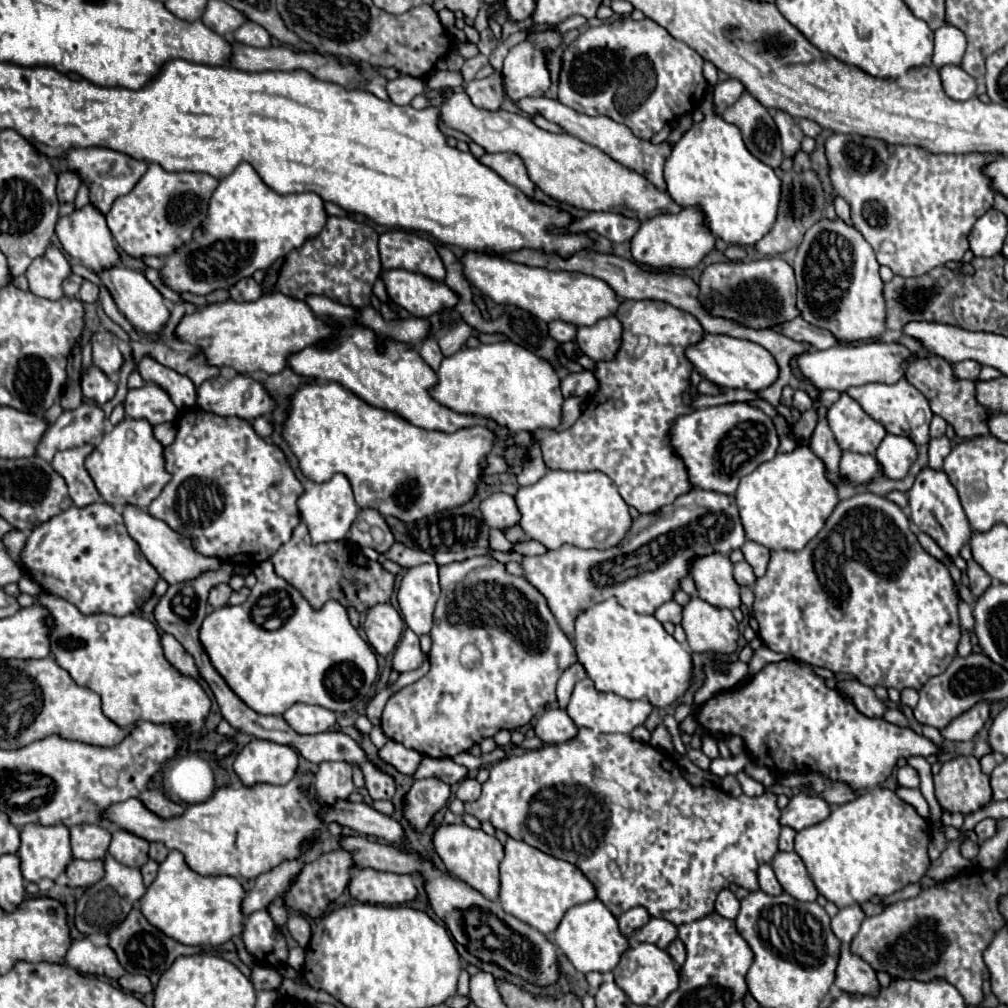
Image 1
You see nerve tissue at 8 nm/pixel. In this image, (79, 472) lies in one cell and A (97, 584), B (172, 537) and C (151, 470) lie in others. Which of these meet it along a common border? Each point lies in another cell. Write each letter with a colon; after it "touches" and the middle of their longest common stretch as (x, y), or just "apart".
A: touches (87, 505)
B: apart
C: touches (90, 475)

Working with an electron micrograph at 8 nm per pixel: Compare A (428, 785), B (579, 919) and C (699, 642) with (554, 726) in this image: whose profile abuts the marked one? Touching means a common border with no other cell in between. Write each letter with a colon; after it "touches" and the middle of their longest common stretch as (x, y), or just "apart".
A: apart
B: apart
C: apart

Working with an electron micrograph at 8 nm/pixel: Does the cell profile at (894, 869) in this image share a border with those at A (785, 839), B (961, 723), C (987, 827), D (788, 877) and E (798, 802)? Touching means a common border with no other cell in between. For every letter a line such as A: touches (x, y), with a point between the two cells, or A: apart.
A: touches (793, 840)
B: apart
C: apart
D: touches (807, 871)
E: touches (816, 823)

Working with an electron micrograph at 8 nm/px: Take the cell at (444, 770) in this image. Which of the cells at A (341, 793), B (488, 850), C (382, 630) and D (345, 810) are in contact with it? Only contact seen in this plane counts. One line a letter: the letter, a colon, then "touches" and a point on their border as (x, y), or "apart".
A: apart
B: apart
C: apart
D: apart

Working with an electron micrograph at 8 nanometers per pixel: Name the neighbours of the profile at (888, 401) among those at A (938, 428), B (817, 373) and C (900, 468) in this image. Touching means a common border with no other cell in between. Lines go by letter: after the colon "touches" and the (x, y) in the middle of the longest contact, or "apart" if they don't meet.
A: touches (929, 427)
B: touches (873, 381)
C: touches (904, 435)

